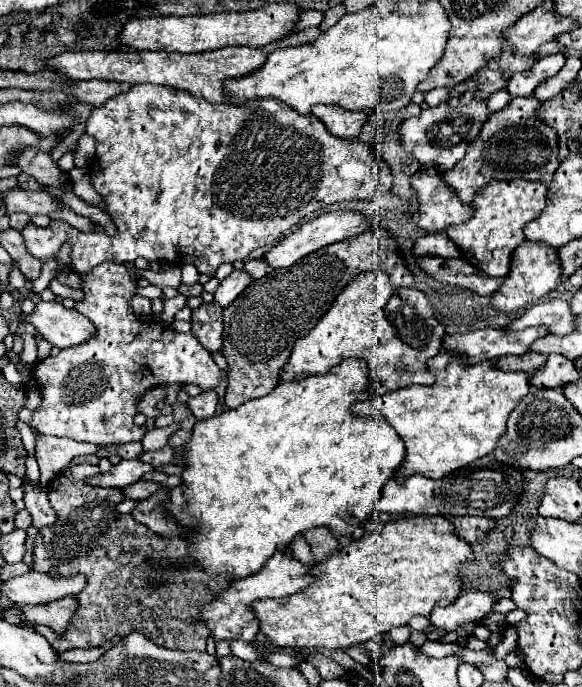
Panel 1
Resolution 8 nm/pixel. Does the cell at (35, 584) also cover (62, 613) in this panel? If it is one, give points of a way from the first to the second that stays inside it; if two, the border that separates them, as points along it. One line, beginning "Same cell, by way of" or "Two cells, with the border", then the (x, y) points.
Two cells, with the border (20, 607), (26, 605), (43, 605), (52, 601), (59, 601), (60, 599), (69, 596), (74, 596), (76, 598)

